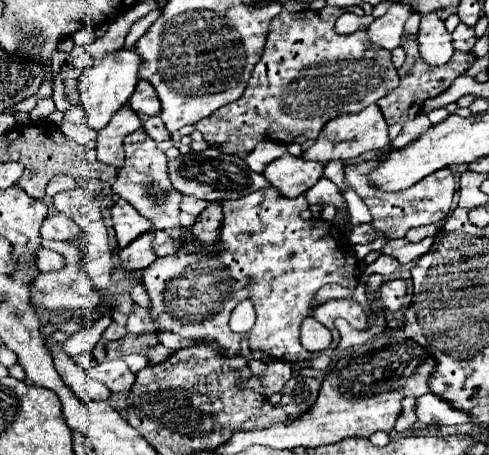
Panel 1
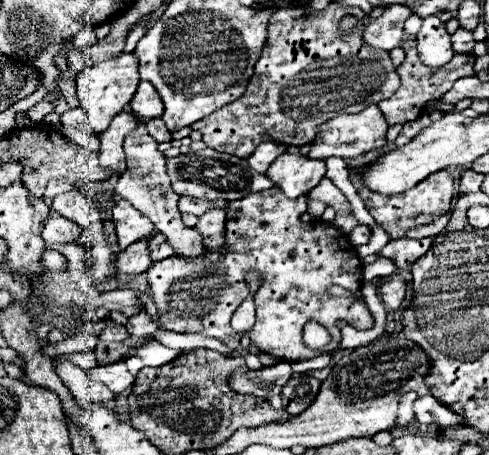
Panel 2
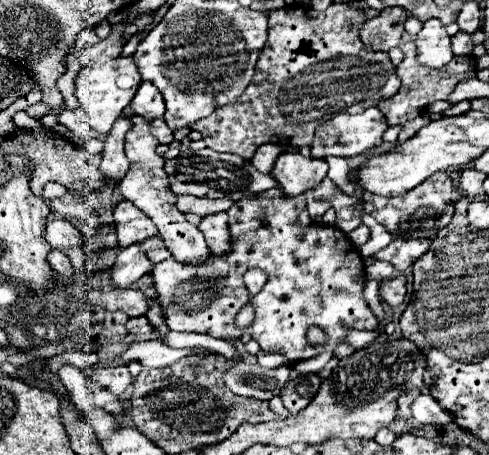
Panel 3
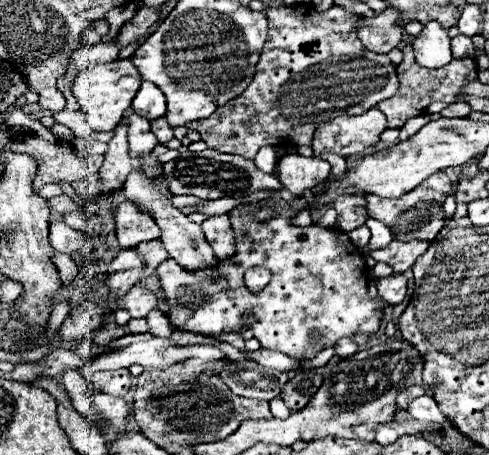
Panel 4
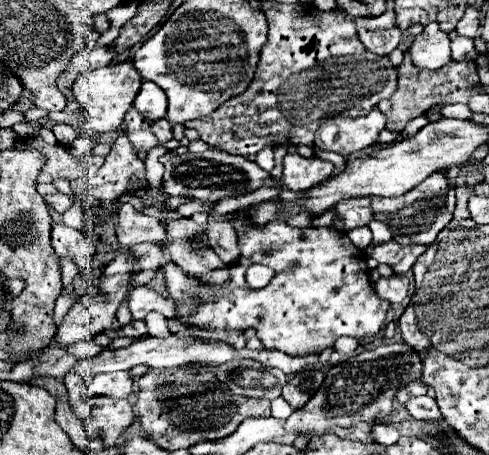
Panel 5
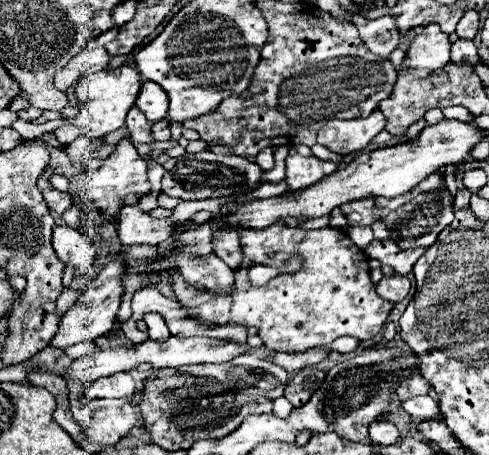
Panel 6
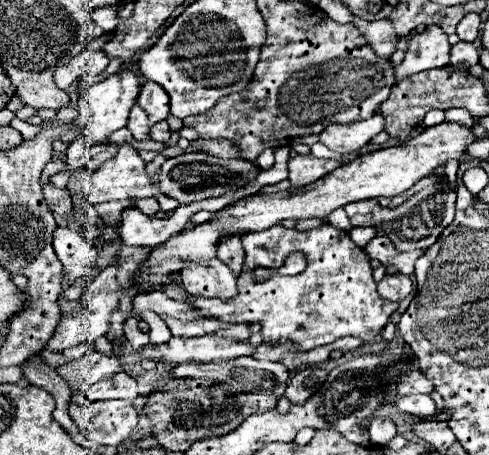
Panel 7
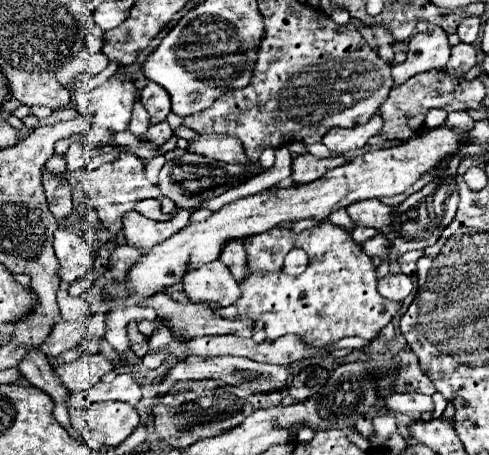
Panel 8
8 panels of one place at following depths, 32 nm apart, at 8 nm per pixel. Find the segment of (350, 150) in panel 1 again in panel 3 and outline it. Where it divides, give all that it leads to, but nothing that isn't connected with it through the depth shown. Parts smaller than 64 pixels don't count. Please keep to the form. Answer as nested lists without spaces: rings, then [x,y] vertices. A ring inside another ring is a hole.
[[[376,106],[366,108],[360,114],[346,114],[340,112],[338,116],[330,118],[328,122],[320,124],[316,128],[316,136],[314,136],[314,144],[312,144],[312,158],[326,158],[326,156],[342,156],[342,158],[350,158],[350,156],[358,156],[374,146],[382,144],[382,136],[386,132],[388,124],[382,116],[382,112]]]

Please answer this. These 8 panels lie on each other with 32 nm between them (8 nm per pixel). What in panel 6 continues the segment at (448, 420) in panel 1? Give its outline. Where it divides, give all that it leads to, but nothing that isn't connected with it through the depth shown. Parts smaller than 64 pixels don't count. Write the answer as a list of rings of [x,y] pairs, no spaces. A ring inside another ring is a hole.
[[[414,396],[402,402],[402,408],[416,420],[434,420],[440,416],[438,404],[430,396]]]

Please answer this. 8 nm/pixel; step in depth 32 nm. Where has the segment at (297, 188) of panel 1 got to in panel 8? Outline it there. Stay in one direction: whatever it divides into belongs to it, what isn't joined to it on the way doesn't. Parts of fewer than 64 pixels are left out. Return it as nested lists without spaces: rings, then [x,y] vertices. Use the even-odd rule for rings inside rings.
[[[302,154],[292,160],[292,180],[296,186],[310,184],[312,180],[318,180],[320,176],[324,176],[326,172],[330,172],[332,168],[338,168],[342,164],[346,164],[346,160],[342,156],[316,158],[312,154]]]

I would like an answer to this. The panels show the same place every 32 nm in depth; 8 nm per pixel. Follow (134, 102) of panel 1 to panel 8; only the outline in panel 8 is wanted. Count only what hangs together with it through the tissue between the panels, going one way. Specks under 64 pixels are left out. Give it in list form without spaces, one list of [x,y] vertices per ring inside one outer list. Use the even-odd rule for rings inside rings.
[[[148,82],[148,84],[140,90],[140,102],[142,102],[144,108],[148,110],[152,124],[166,120],[170,108],[168,108],[168,92],[164,92],[164,88],[160,88],[158,84]]]

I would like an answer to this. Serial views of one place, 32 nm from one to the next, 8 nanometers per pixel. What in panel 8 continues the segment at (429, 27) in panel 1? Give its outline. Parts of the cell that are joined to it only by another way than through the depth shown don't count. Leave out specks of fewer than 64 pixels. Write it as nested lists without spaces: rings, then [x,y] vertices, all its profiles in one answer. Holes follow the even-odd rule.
[[[428,26],[426,32],[418,32],[408,42],[408,58],[404,64],[392,66],[394,84],[402,84],[404,80],[412,78],[414,74],[426,70],[440,70],[448,64],[450,58],[450,44],[448,36],[440,26]]]

